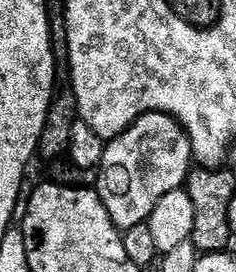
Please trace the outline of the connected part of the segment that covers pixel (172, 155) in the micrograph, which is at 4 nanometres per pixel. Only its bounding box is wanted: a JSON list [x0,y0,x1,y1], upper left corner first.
[98,111,193,229]

